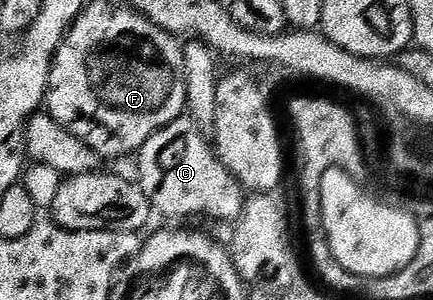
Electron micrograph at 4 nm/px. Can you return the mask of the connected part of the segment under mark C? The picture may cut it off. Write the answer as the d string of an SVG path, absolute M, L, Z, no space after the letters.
M183 117L161 127L141 151L137 152L137 159L137 186L157 214L159 211L170 219L207 215L210 219L236 221L240 217L244 202L242 184L232 178L201 131L189 118Z

